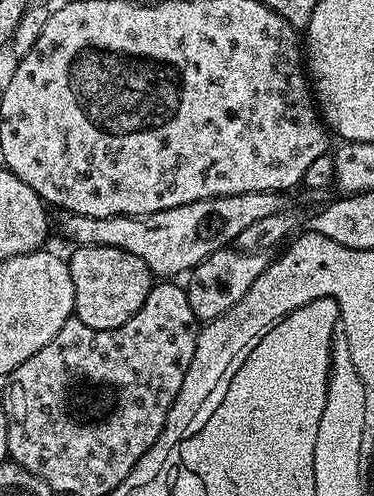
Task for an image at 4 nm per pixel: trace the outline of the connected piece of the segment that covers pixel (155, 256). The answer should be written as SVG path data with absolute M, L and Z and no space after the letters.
M244 192L234 196L216 196L210 200L196 200L183 206L175 206L171 210L159 210L146 216L108 216L107 218L91 218L90 216L62 215L61 228L70 240L70 245L86 248L87 246L111 246L119 250L127 250L127 254L135 254L135 258L143 258L150 273L157 278L177 278L177 275L188 273L199 262L203 262L212 252L232 245L247 226L261 221L264 217L282 211L283 198L281 192Z

